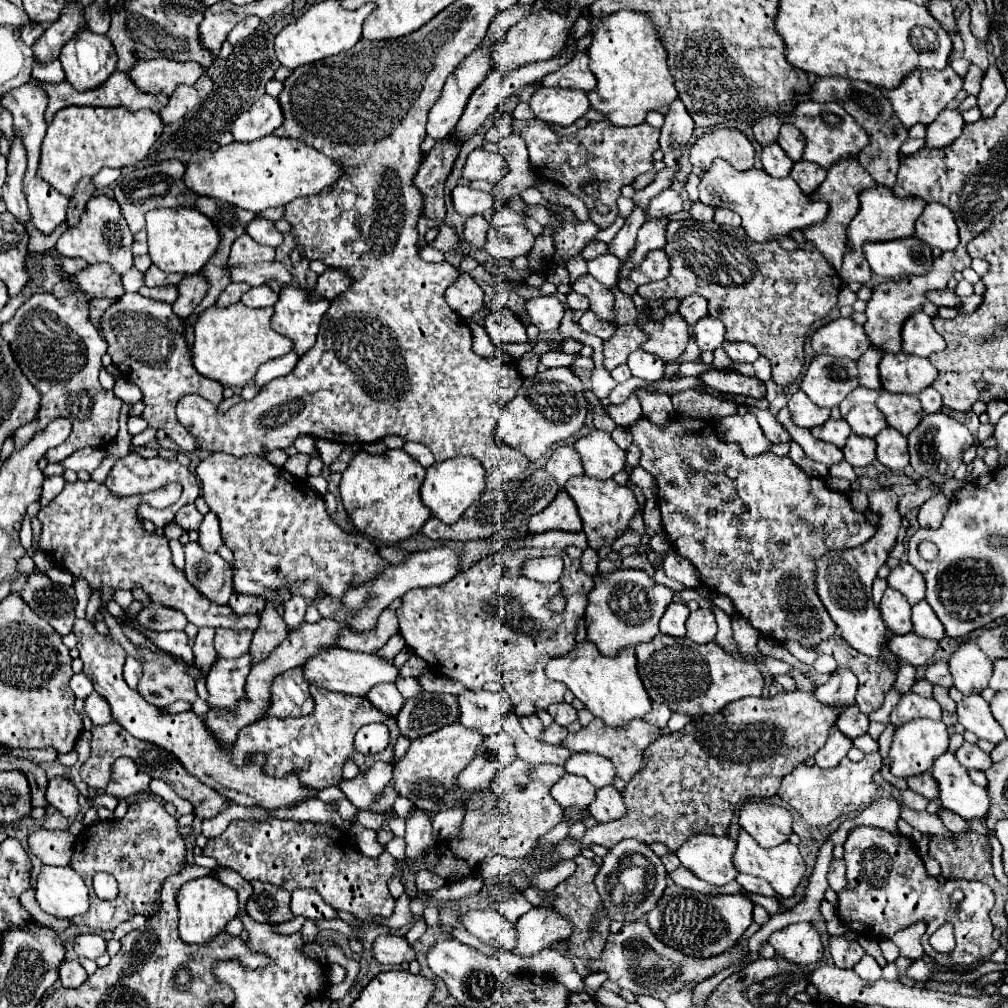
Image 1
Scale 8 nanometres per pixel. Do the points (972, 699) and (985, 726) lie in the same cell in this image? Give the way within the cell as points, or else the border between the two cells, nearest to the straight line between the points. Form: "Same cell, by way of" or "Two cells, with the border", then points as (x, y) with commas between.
Same cell, by way of (982, 713)

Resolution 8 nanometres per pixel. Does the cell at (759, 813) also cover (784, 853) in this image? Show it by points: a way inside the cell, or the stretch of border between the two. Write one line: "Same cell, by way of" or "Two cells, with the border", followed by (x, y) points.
Two cells, with the border (741, 829), (747, 832), (748, 835), (751, 835), (756, 840), (756, 843), (759, 843), (759, 846), (766, 849), (775, 848), (775, 846), (789, 841)

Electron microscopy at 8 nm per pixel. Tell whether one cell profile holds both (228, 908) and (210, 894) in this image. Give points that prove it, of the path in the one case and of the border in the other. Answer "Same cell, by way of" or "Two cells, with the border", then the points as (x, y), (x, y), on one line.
Same cell, by way of (229, 904)

